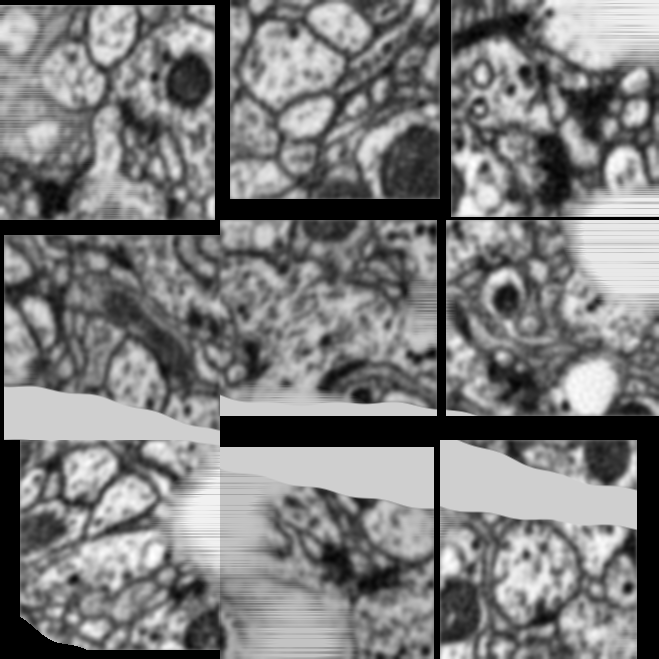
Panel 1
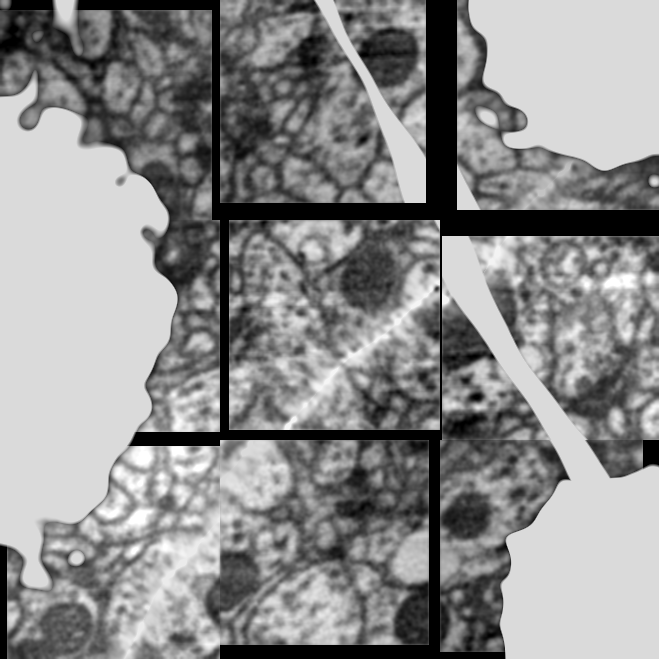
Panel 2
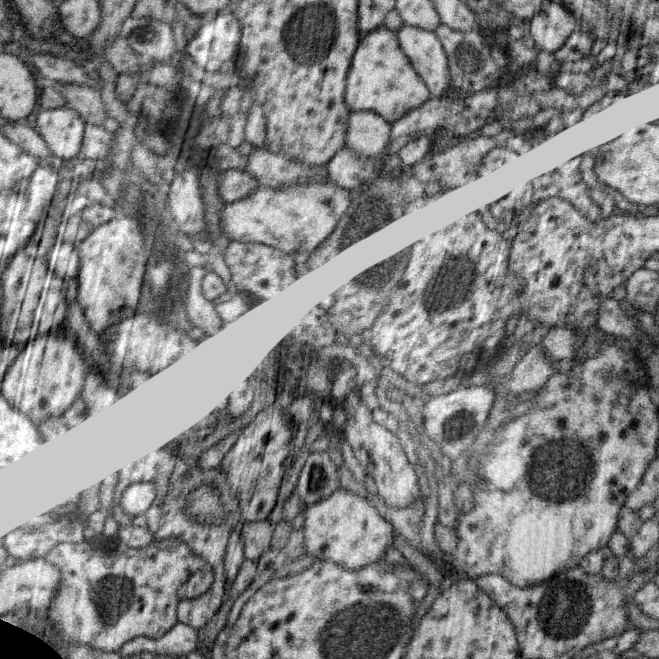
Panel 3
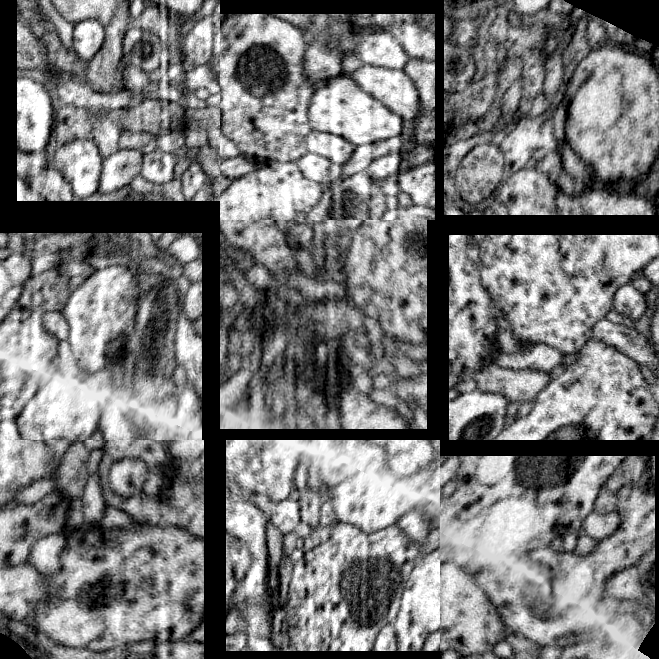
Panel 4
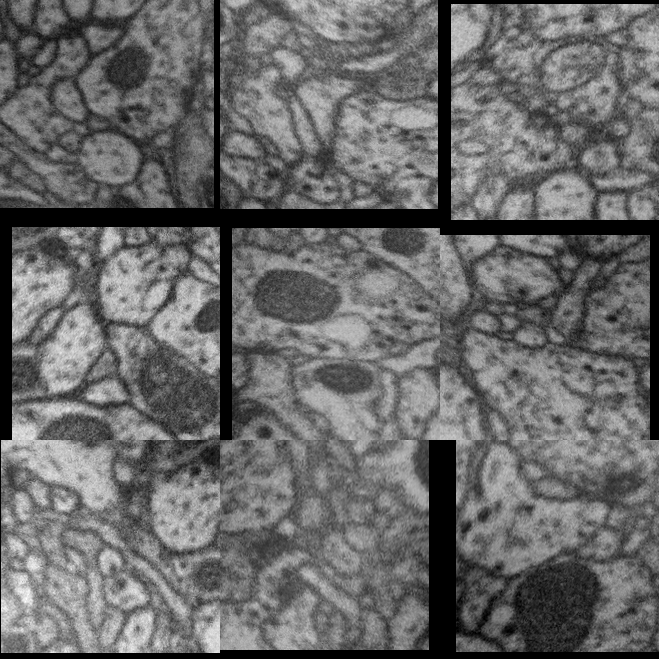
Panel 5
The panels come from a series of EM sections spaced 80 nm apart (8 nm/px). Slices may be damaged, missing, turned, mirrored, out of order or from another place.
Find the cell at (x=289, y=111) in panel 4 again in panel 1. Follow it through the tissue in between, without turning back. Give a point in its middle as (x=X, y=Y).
(x=177, y=75)

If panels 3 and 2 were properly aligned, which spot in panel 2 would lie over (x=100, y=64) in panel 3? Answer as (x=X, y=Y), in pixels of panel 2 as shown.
(x=179, y=37)

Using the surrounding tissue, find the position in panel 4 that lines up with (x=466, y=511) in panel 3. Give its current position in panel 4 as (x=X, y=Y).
(x=453, y=496)

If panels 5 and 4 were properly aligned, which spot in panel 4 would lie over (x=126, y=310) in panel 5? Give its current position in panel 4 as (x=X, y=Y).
(x=40, y=402)

